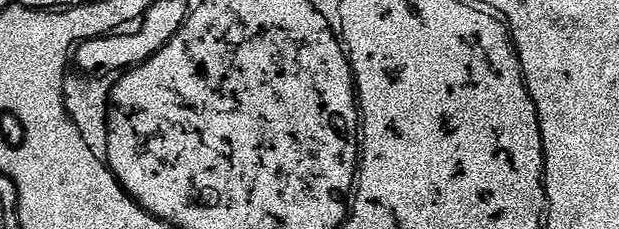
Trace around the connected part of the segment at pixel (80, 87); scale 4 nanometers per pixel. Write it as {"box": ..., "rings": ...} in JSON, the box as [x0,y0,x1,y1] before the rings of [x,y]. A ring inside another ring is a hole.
{"box":[64,37,135,139],"rings":[[[89,37],[74,38],[69,46],[66,46],[68,53],[68,63],[65,64],[64,71],[64,93],[65,93],[65,107],[69,114],[65,119],[69,124],[76,125],[76,133],[83,135],[87,139],[104,139],[110,137],[112,128],[109,124],[98,127],[99,120],[108,121],[113,116],[114,110],[117,110],[117,104],[114,101],[117,89],[120,88],[122,81],[126,77],[133,76],[135,63],[130,65],[120,66],[86,66],[81,64],[80,53],[84,47],[89,45]]]}

